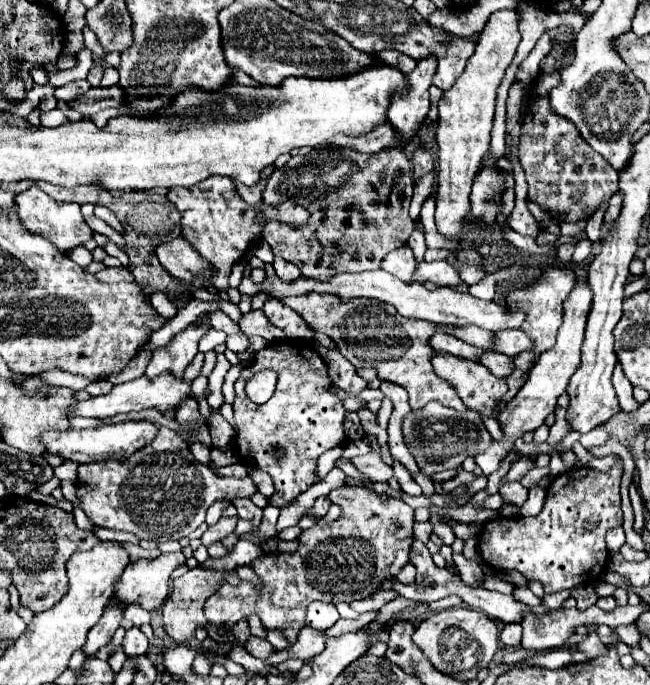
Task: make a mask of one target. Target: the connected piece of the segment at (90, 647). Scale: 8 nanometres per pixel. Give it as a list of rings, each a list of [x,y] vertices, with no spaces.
[[[108,605],[108,609],[104,611],[104,617],[100,617],[100,621],[88,631],[88,639],[84,645],[84,653],[86,659],[94,659],[98,649],[104,647],[106,643],[110,643],[110,639],[114,637],[114,631],[120,627],[122,621],[122,605]]]

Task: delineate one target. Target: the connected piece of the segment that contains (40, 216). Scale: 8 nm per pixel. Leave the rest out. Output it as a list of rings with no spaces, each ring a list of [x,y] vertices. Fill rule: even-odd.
[[[36,185],[26,189],[24,193],[18,193],[16,195],[16,203],[18,203],[20,221],[24,223],[24,227],[28,231],[32,231],[32,233],[40,233],[40,235],[48,237],[52,243],[56,243],[56,247],[62,253],[68,253],[74,247],[84,245],[94,235],[94,231],[86,225],[86,221],[84,221],[84,217],[80,213],[80,205],[78,203],[60,203],[60,201],[54,201],[42,189],[38,189]]]

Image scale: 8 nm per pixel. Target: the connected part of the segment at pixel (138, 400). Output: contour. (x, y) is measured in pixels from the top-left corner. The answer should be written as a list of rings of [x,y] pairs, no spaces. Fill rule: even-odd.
[[[164,373],[164,375],[158,375],[154,379],[140,377],[140,379],[134,379],[134,381],[128,381],[128,383],[114,385],[112,391],[106,393],[106,395],[90,397],[88,401],[80,401],[80,403],[72,405],[66,415],[68,417],[98,417],[98,419],[104,419],[104,417],[114,417],[118,413],[126,413],[126,411],[142,411],[142,409],[148,409],[148,407],[156,407],[162,413],[166,413],[168,409],[176,409],[180,405],[180,401],[188,395],[192,395],[190,393],[190,383],[184,383],[182,379],[172,377],[170,373]]]

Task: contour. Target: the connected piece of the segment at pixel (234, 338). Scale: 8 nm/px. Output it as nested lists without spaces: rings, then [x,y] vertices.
[[[230,335],[226,339],[226,347],[232,349],[232,351],[236,351],[236,353],[242,353],[248,345],[250,345],[248,343],[248,337],[242,337],[242,335]]]

